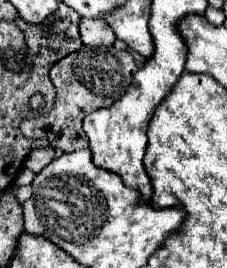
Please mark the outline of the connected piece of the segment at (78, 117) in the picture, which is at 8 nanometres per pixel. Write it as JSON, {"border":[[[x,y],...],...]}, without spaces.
{"border":[[[82,47],[54,63],[50,69],[52,85],[56,87],[56,101],[50,113],[34,119],[24,119],[20,123],[22,135],[28,139],[46,137],[50,147],[58,147],[64,153],[86,149],[88,139],[82,135],[82,119],[96,109],[110,107],[132,83],[134,73],[138,71],[136,61],[130,51],[118,51],[114,47]]]}

